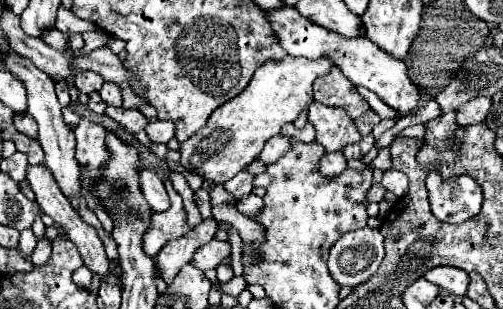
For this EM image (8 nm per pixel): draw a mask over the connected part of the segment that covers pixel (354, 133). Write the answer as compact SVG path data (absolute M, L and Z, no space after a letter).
M320 102L308 106L308 120L316 128L316 140L326 148L326 152L338 152L352 142L360 142L360 132L354 120L340 108L330 108Z

